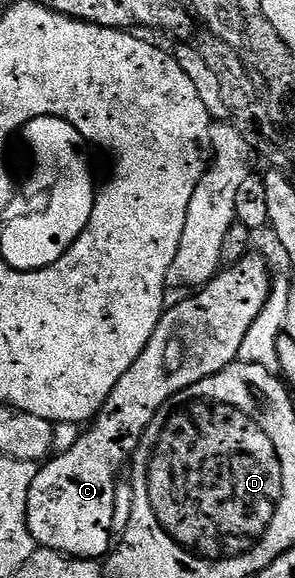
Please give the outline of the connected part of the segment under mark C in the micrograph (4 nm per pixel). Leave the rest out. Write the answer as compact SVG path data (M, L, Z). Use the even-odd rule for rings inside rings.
M251 255L240 263L223 268L184 303L171 305L163 312L152 339L148 339L148 347L144 347L140 359L124 371L120 383L112 387L102 405L102 412L93 418L91 429L71 449L51 456L39 468L36 479L32 479L32 487L28 491L28 531L35 546L63 553L66 557L87 559L102 559L111 552L110 536L114 533L114 512L118 509L118 468L122 460L125 457L127 460L136 451L148 423L152 423L156 411L160 411L168 399L238 360L240 343L244 343L248 327L256 323L270 297L271 288L272 276L265 259Z

